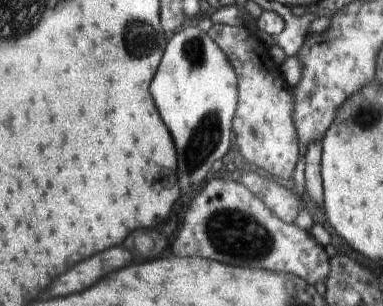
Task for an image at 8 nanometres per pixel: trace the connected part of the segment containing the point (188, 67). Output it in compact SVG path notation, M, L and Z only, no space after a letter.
M191 25L177 31L167 40L158 71L151 81L151 95L155 99L155 107L157 107L163 123L167 125L167 129L175 141L179 175L187 175L189 183L199 185L205 183L213 163L223 160L230 149L232 122L238 103L237 75L223 51L198 26Z

